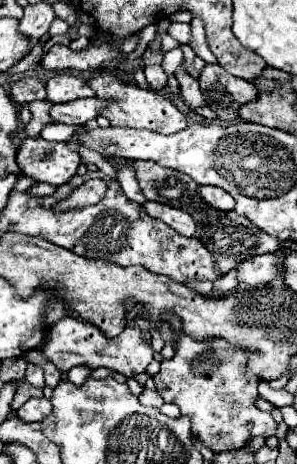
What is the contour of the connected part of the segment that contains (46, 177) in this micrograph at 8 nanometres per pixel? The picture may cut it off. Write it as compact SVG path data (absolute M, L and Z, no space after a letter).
M27 137L17 151L17 165L23 175L59 187L77 173L81 155L63 143Z

